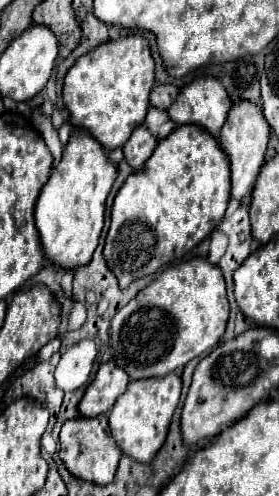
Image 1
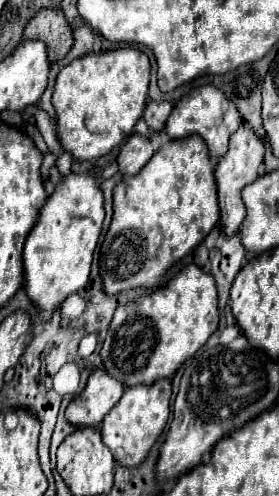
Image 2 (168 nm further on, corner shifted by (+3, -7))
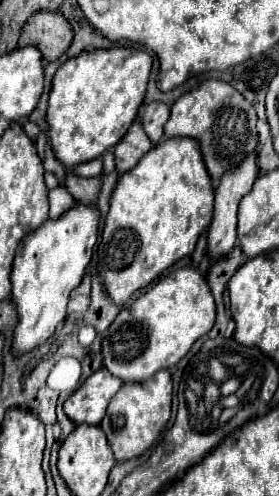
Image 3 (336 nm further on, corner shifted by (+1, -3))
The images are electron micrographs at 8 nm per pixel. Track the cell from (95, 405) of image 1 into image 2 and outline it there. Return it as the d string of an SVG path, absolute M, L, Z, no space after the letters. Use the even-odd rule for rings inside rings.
M98 369L88 377L84 391L66 407L66 419L80 427L100 425L114 403L120 401L122 393L122 383L112 379L104 369Z

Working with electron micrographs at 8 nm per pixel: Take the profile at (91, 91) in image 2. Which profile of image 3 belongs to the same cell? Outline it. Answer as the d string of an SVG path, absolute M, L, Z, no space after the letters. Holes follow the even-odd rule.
M126 47L96 49L92 53L84 51L58 67L52 79L52 89L48 93L46 123L48 123L48 139L52 151L56 159L64 163L66 169L102 157L110 147L114 147L126 135L128 127L138 115L138 107L144 101L150 67L152 67L152 59L148 57L148 53L138 49L126 49Z

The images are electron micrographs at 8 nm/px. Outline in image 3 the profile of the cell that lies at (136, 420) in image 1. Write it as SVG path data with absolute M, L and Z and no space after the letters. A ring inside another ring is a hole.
M158 371L144 383L124 383L122 389L112 397L108 411L100 423L106 439L114 451L116 461L128 461L148 451L168 425L172 415L172 377L170 371Z

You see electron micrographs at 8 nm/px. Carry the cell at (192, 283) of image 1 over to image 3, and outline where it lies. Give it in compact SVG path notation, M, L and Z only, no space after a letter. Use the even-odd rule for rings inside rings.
M194 267L170 271L160 277L128 309L120 311L102 339L104 367L122 381L142 383L160 369L172 369L190 351L196 339L214 325L216 307L208 281Z

